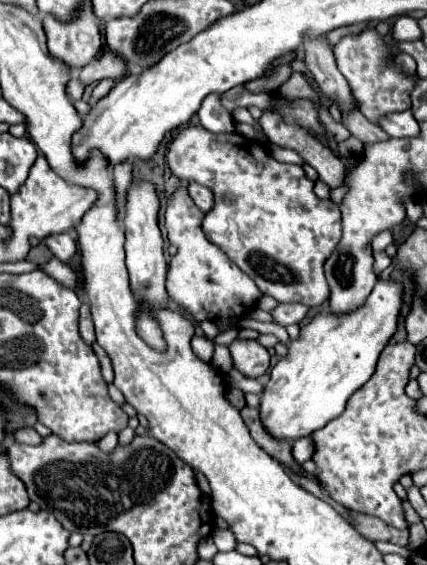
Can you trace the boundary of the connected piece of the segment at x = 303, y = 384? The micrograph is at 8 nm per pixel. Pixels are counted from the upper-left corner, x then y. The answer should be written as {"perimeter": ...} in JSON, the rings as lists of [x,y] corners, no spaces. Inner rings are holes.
{"perimeter":[[[379,279],[367,301],[353,313],[319,313],[301,327],[299,339],[289,343],[289,353],[273,367],[261,395],[261,423],[277,439],[295,441],[309,437],[343,413],[347,399],[373,375],[375,363],[397,331],[403,287]]]}

